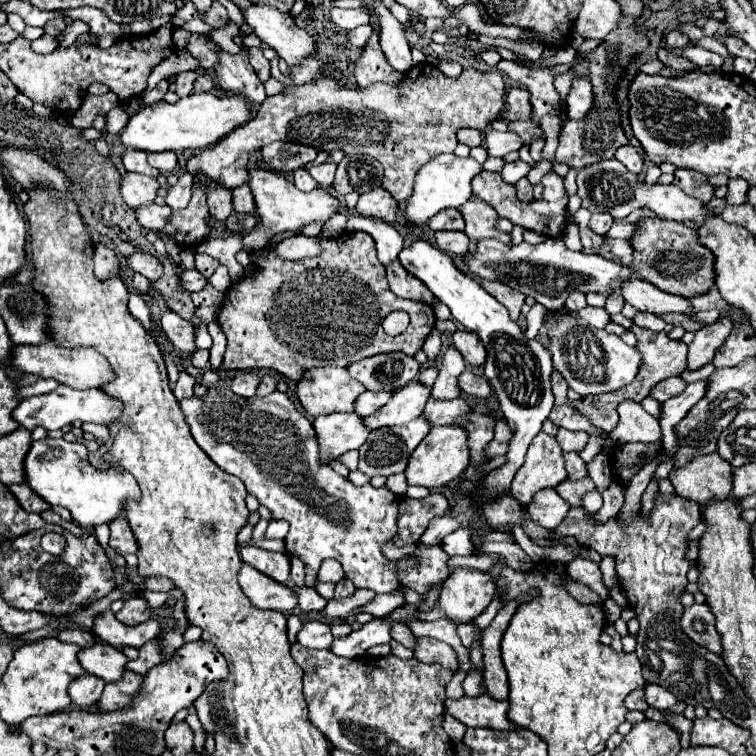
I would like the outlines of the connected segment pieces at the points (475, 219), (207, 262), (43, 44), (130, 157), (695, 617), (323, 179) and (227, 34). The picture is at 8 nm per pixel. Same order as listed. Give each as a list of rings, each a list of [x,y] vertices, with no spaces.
[[[472,195],[472,201],[466,201],[460,207],[460,213],[466,221],[466,233],[470,237],[470,251],[476,251],[476,245],[480,239],[494,237],[506,245],[512,245],[512,235],[506,231],[500,231],[498,225],[498,213],[484,201],[480,201],[476,195]]]
[[[196,253],[196,269],[198,269],[202,275],[210,277],[218,267],[220,267],[220,261],[218,261],[218,259],[214,259],[214,257],[210,257],[210,255],[204,255],[204,253]]]
[[[42,35],[40,39],[32,41],[32,49],[36,53],[52,53],[56,47],[58,47],[58,41],[52,35]]]
[[[126,151],[122,155],[122,163],[126,167],[126,171],[136,171],[136,173],[144,173],[144,175],[150,175],[150,177],[158,177],[160,171],[158,169],[152,169],[148,165],[148,155],[144,151]]]
[[[696,603],[692,607],[686,607],[682,621],[682,629],[684,633],[688,633],[688,637],[692,641],[696,641],[698,645],[714,651],[714,653],[722,653],[722,637],[716,629],[714,623],[714,613],[710,611],[710,607],[706,603]]]
[[[328,161],[328,163],[322,163],[322,165],[312,165],[308,169],[308,173],[316,179],[318,185],[322,187],[330,187],[334,183],[334,173],[336,173],[336,163]]]
[[[230,21],[230,27],[224,27],[220,31],[214,31],[210,37],[228,53],[240,53],[240,45],[236,45],[234,37],[238,35],[249,35],[253,29],[249,25],[238,25],[234,21]]]

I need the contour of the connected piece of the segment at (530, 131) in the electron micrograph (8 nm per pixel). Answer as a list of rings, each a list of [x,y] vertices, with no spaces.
[[[510,121],[508,129],[518,133],[524,143],[532,143],[532,139],[542,137],[542,129],[538,127],[536,121]]]

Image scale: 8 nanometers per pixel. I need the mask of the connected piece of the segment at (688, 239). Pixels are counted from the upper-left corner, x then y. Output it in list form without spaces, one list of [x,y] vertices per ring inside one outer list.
[[[644,219],[638,223],[638,229],[632,237],[632,247],[632,265],[636,265],[636,273],[640,273],[640,279],[650,281],[662,291],[682,297],[696,297],[708,293],[716,285],[716,257],[700,243],[700,235],[696,233],[696,229],[664,219]]]

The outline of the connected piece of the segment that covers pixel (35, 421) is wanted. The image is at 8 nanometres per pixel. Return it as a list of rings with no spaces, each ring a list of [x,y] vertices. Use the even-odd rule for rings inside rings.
[[[60,385],[60,389],[48,393],[48,395],[38,395],[38,397],[28,397],[22,399],[20,405],[14,409],[14,417],[16,421],[20,421],[22,427],[26,429],[34,429],[36,425],[52,431],[52,429],[62,429],[68,423],[100,423],[100,425],[110,425],[114,421],[120,421],[122,417],[122,401],[118,401],[116,397],[110,397],[108,393],[104,393],[102,389],[86,389],[86,391],[78,391],[72,387],[64,387]]]

